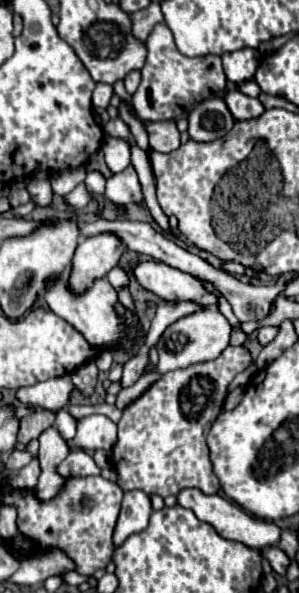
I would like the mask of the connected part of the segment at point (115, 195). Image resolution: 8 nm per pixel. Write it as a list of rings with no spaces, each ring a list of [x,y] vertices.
[[[127,167],[121,173],[115,173],[111,179],[107,179],[107,191],[105,197],[113,201],[115,205],[127,205],[127,203],[141,203],[143,193],[137,179],[137,173],[133,167]]]

